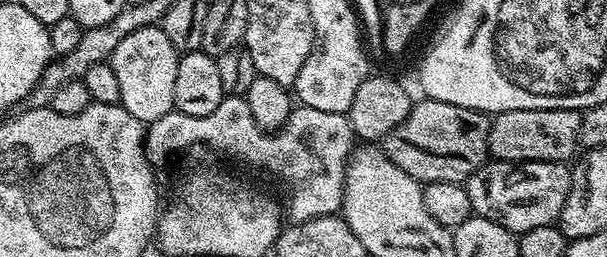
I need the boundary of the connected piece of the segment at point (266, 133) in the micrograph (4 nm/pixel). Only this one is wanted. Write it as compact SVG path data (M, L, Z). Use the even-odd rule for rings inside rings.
M224 95L221 106L213 110L213 114L194 116L193 114L181 114L172 110L161 118L146 125L143 138L143 148L147 151L147 160L152 166L160 166L170 156L191 148L194 144L204 144L215 152L224 152L227 156L236 156L243 164L251 168L264 168L272 172L277 179L283 180L287 188L291 188L291 220L312 220L322 216L334 216L343 206L343 188L346 186L346 174L349 161L353 155L353 149L357 144L356 137L351 130L351 122L342 112L330 112L329 110L313 110L302 106L292 107L289 118L277 130L264 130L257 126L253 114L249 114L249 106L246 99L241 96Z

